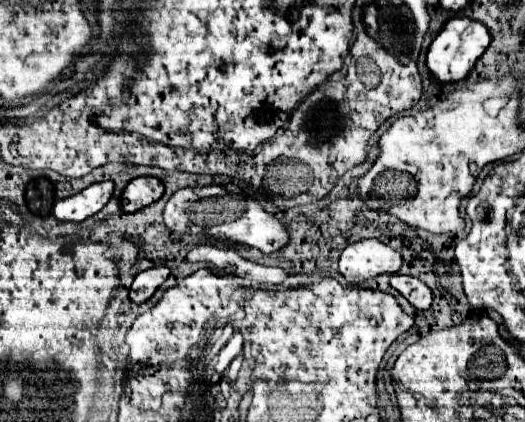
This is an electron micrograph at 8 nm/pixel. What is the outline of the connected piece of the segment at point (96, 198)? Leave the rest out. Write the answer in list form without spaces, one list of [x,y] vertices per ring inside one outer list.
[[[96,182],[92,186],[88,186],[86,190],[60,200],[54,206],[54,216],[58,220],[68,220],[68,222],[82,222],[86,218],[90,218],[92,214],[100,212],[108,200],[112,198],[114,192],[114,182]]]

